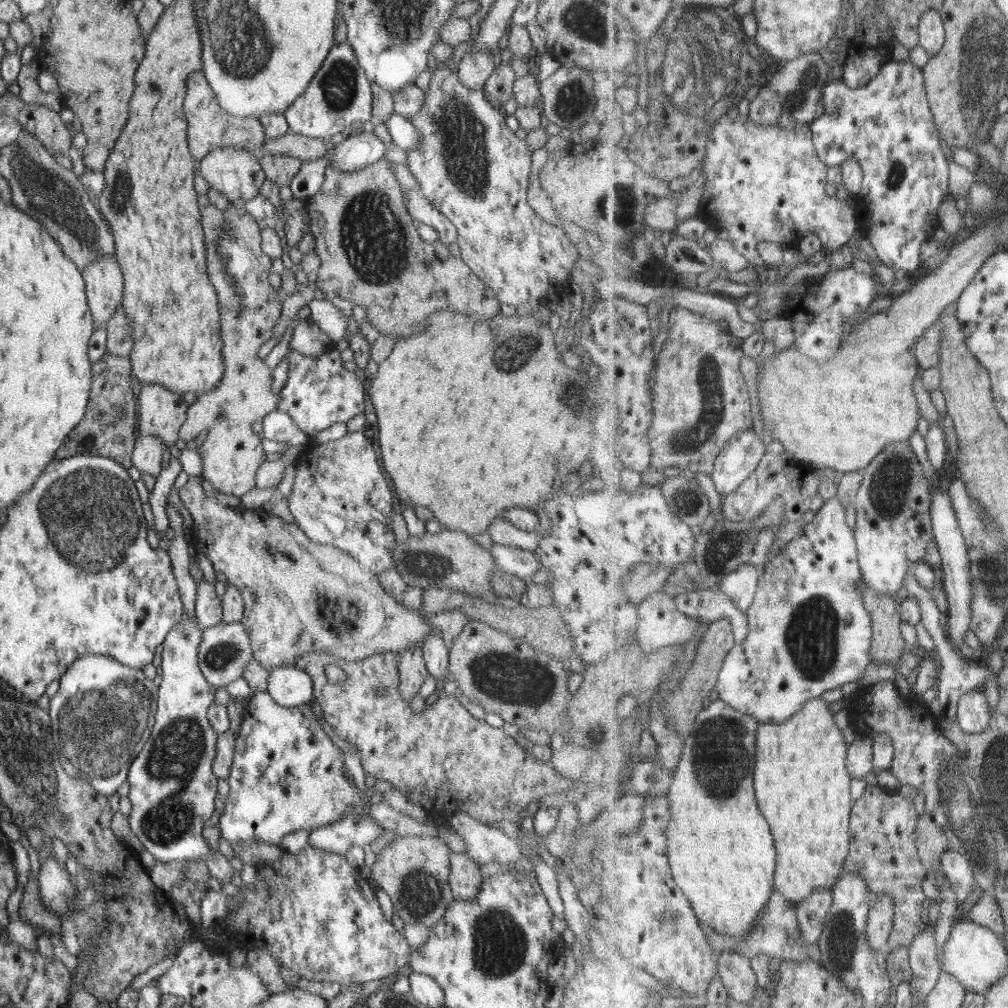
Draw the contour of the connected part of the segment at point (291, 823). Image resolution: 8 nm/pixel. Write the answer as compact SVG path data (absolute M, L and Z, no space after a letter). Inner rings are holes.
M253 691L250 704L244 707L240 729L235 733L232 767L228 773L229 795L218 827L231 846L236 843L267 842L279 845L282 838L300 829L314 830L326 826L344 816L368 817L364 807L368 801L354 780L345 776L344 756L330 740L322 726L304 717L298 707L276 704L264 691Z

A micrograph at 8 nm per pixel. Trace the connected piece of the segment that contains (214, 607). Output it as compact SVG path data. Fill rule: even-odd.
M200 580L197 584L195 612L199 624L203 628L210 628L222 621L222 604L213 583Z

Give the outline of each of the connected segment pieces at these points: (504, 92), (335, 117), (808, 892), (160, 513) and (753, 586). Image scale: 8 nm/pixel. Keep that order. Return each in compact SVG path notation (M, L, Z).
M506 60L506 62L502 61L501 64L498 64L482 88L482 92L492 103L492 106L501 110L510 98L514 98L515 74L511 61Z
M347 40L334 43L304 93L283 112L290 131L328 141L338 132L346 133L356 126L369 125L373 111L371 85Z
M818 697L808 701L808 704L804 705L804 709L784 723L762 723L760 725L760 742L758 742L758 746L760 746L758 776L756 776L758 778L758 798L760 798L760 806L762 806L764 814L768 816L768 820L774 826L774 834L776 834L776 840L778 840L778 846L780 846L780 870L778 870L777 887L785 896L800 905L806 898L811 898L812 894L819 890L836 888L840 879L847 874L847 860L851 856L851 846L854 840L852 836L852 819L857 805L857 800L854 800L854 794L852 794L852 780L854 780L855 775L852 774L848 766L848 754L851 745L846 742L846 734L844 734L844 729L840 728L838 720L836 720L836 713L832 712L832 708L830 708L830 702Z
M171 458L170 465L165 469L161 469L160 474L157 476L157 482L149 494L155 526L161 532L166 532L169 528L165 506L167 506L167 498L173 485L176 485L175 480L180 471L182 471L182 468L179 464L179 458Z
M751 562L745 563L739 567L738 572L728 574L726 580L716 584L713 588L728 593L736 600L740 609L750 612L761 587L762 571L762 567Z

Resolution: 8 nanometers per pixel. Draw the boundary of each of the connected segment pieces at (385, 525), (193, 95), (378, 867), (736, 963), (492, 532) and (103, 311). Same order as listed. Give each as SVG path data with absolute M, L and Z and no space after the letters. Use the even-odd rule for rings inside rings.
M359 431L347 432L340 439L320 443L318 446L310 447L310 444L307 444L308 448L305 446L300 453L295 454L296 470L292 493L289 497L289 509L295 524L311 541L335 550L343 550L365 568L378 574L396 565L392 558L396 539L391 528L394 500L392 500L392 490L388 486L388 480L378 464L378 458L371 443L370 439Z
M201 70L188 75L186 88L183 113L188 122L190 154L197 162L200 162L212 150L220 149L220 147L241 147L245 151L257 152L255 146L260 146L262 128L260 119L234 116L222 109Z
M409 835L399 837L388 842L379 852L378 859L372 866L372 879L376 889L386 892L392 901L394 914L398 915L405 923L420 923L431 929L444 917L451 903L455 902L448 883L450 848L444 844L440 836L416 836Z
M735 949L726 950L721 954L720 966L729 995L741 1002L753 1003L760 986L760 978L753 965L753 959Z
M498 518L487 529L487 534L490 535L492 542L504 546L518 547L519 549L526 549L533 552L542 537L535 535L534 532L525 532L517 530L513 524L508 521Z
M104 256L96 258L96 262L90 262L81 271L87 294L87 303L93 316L94 326L107 326L108 318L116 312L116 308L121 306L123 301L123 276L116 256Z

